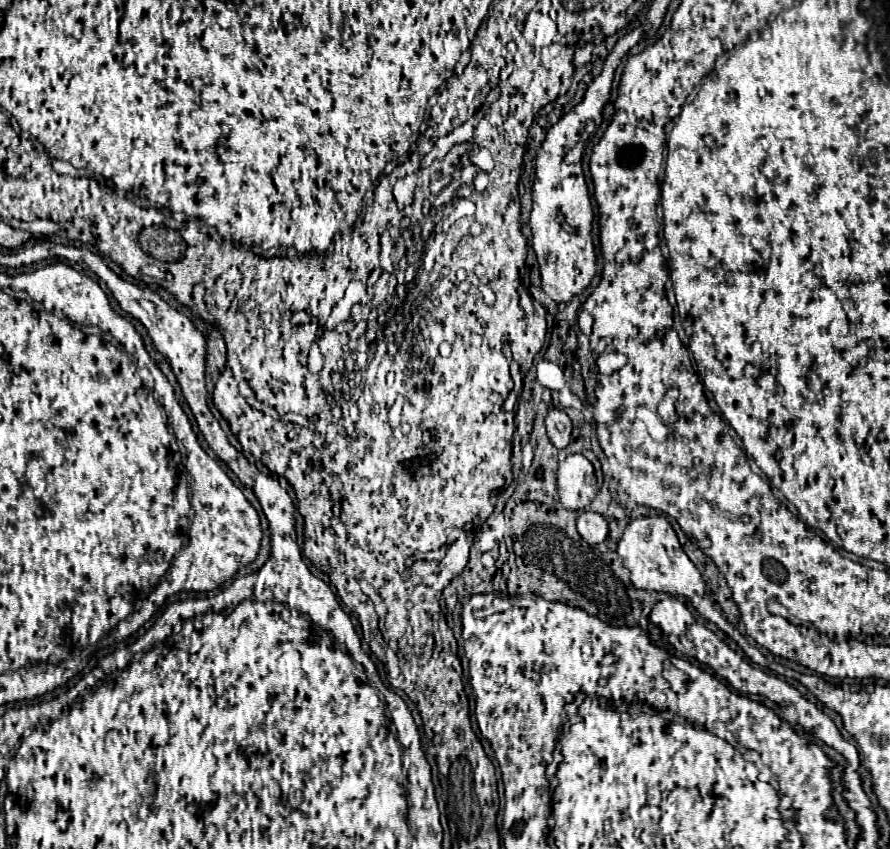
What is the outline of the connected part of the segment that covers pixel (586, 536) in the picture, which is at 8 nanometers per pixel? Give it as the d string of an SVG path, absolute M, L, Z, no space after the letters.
M585 510L579 514L577 518L577 532L581 534L581 538L589 544L599 544L607 538L609 528L607 528L607 520L591 510Z

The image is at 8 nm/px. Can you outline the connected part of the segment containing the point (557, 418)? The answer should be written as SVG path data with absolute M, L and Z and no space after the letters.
M553 408L547 414L545 426L547 426L547 436L549 436L553 446L565 448L569 444L569 438L571 438L571 420L569 420L569 416L561 408Z

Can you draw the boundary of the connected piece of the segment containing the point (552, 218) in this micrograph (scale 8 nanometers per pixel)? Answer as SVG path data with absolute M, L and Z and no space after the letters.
M605 60L603 72L589 84L581 104L573 108L573 116L563 116L555 126L549 128L541 152L535 160L529 226L533 232L533 250L541 272L541 290L557 304L569 302L573 296L581 294L591 284L597 272L597 264L595 264L597 258L591 240L593 208L585 186L585 176L581 170L581 163L565 164L565 156L577 144L577 138L585 122L601 120L601 112L609 100L611 82L617 66L619 66L617 60Z

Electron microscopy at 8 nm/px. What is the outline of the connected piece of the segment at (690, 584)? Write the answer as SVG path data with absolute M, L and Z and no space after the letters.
M643 516L643 518L637 518L633 522L627 524L621 540L619 540L619 546L617 546L617 554L623 558L623 564L625 568L631 572L631 582L635 588L641 588L641 590L657 590L657 592L667 592L667 594L679 594L679 596L685 596L691 600L691 604L695 606L695 610L709 622L715 622L719 626L719 630L723 630L729 638L733 638L739 648L759 666L767 668L769 662L767 658L761 654L759 648L751 646L745 636L739 634L737 628L733 628L733 624L729 624L715 608L713 608L713 602L711 598L707 596L705 592L705 582L699 574L699 570L695 568L695 564L689 560L689 556L685 554L685 550L681 548L679 540L677 540L677 534L675 530L671 528L671 524L667 522L667 518L663 516Z

